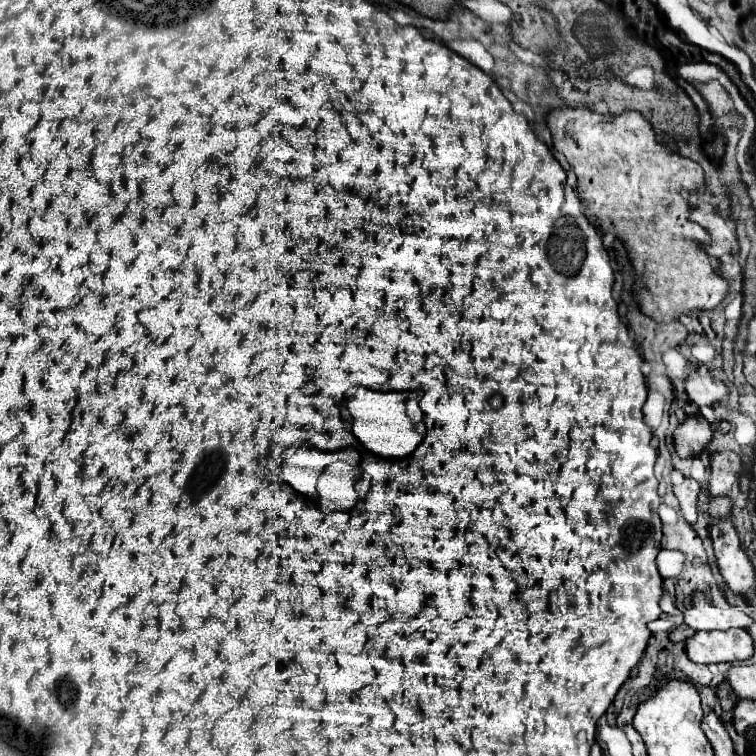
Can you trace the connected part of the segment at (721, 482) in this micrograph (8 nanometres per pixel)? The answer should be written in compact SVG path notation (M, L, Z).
M718 451L710 453L710 471L712 477L708 481L708 493L712 497L732 495L738 489L740 481L740 457L732 451Z

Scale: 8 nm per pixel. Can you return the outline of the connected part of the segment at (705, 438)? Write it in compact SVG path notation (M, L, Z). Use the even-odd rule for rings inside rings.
M694 413L678 425L678 429L672 435L672 443L680 457L694 457L712 439L712 433L712 425L700 413Z

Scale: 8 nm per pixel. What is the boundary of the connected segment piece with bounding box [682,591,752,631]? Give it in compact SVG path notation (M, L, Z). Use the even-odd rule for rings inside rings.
M700 591L692 593L692 607L684 609L682 613L684 613L684 623L694 631L712 631L712 629L730 629L730 627L746 629L752 623L752 619L746 613L738 611L736 607L720 609L712 605Z

